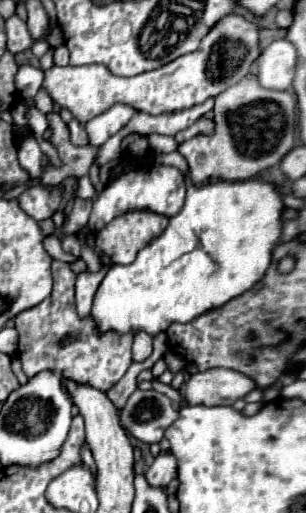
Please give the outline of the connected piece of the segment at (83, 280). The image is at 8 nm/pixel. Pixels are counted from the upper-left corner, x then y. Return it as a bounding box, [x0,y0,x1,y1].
[76,264,110,316]

